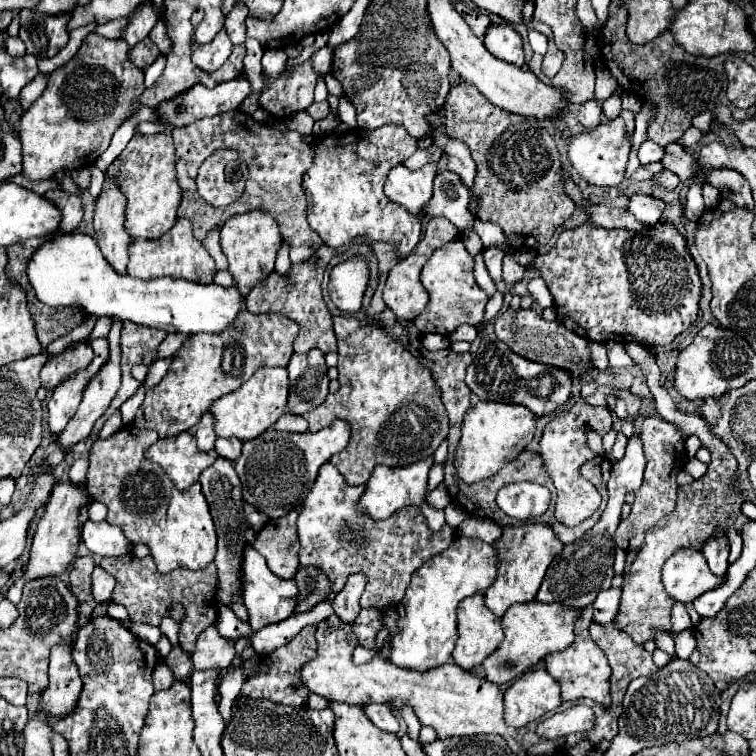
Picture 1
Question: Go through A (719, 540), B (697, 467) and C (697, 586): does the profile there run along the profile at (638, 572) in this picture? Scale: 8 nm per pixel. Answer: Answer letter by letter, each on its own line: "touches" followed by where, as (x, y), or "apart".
A: touches (711, 537)
B: touches (704, 474)
C: touches (664, 564)

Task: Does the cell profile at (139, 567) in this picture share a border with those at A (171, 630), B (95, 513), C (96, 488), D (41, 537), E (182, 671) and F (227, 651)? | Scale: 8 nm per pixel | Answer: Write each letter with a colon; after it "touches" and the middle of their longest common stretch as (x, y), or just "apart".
A: touches (178, 634)
B: apart
C: touches (178, 568)
D: apart
E: touches (184, 650)
F: touches (198, 636)

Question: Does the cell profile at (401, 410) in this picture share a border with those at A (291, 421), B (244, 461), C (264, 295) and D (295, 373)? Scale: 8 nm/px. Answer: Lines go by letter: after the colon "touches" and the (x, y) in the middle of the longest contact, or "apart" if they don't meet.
A: touches (307, 421)
B: touches (329, 425)
C: touches (335, 333)
D: touches (318, 404)

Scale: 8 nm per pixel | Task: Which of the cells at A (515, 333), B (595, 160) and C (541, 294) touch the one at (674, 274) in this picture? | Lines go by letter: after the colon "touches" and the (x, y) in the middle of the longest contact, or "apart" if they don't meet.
A: touches (572, 331)
B: apart
C: touches (548, 289)

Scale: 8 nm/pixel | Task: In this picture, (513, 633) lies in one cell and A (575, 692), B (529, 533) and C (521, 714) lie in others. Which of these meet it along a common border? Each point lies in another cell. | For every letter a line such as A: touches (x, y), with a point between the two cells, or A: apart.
A: touches (572, 642)
B: touches (517, 603)
C: touches (521, 675)

